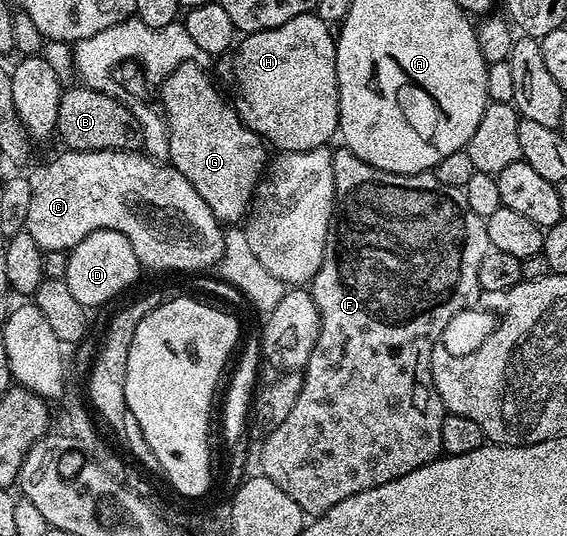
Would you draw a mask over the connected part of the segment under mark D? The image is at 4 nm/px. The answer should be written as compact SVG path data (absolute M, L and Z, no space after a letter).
M99 229L90 235L86 235L86 239L82 239L82 243L75 245L68 253L66 275L63 280L70 287L74 299L78 299L78 303L82 303L85 309L89 311L95 311L99 305L114 300L123 289L130 288L135 283L136 276L139 273L142 273L142 266L140 260L134 255L134 247L130 247L130 239L118 231Z

